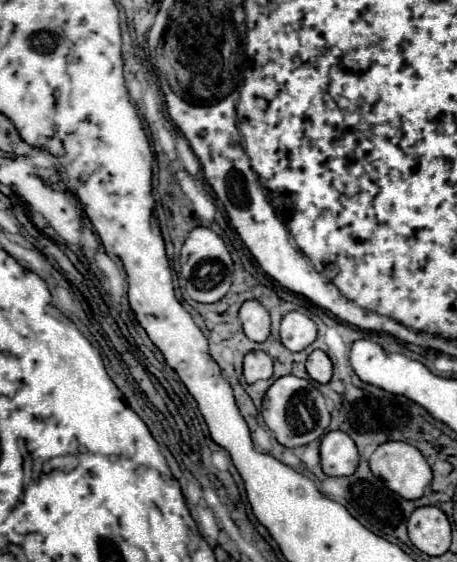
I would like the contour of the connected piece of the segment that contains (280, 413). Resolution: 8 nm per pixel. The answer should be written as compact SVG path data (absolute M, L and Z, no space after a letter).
M282 376L268 388L262 402L262 416L266 426L274 432L276 440L286 448L304 446L318 440L324 436L324 430L330 424L330 412L326 410L324 396L310 380L298 376Z

